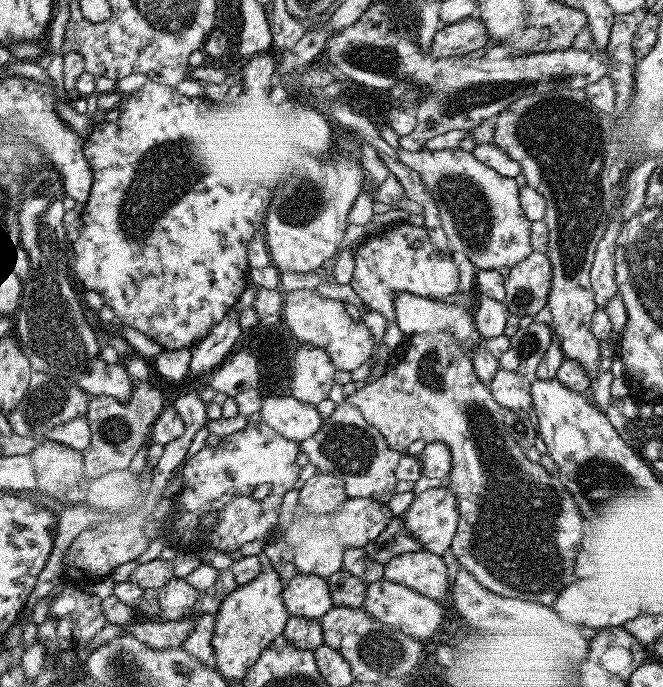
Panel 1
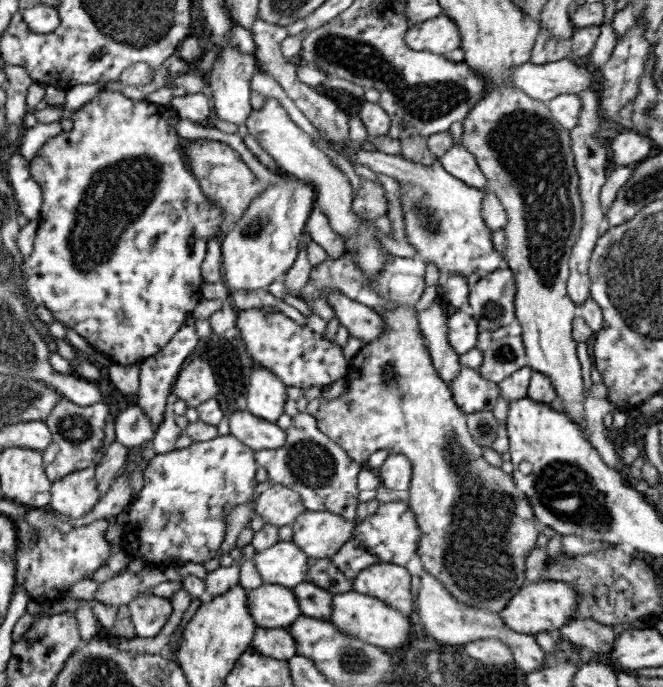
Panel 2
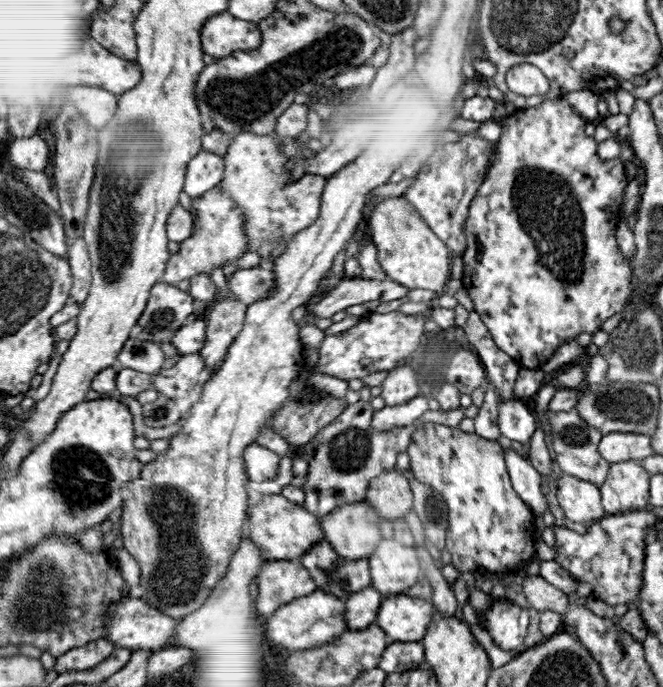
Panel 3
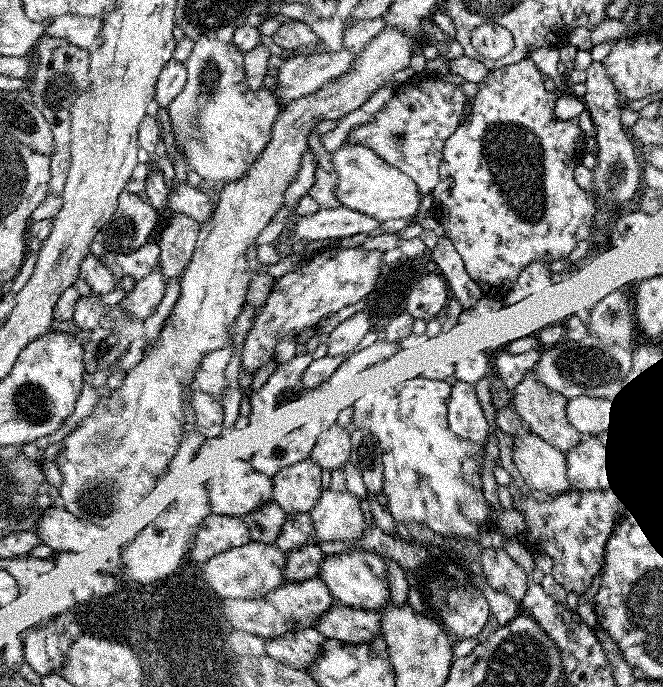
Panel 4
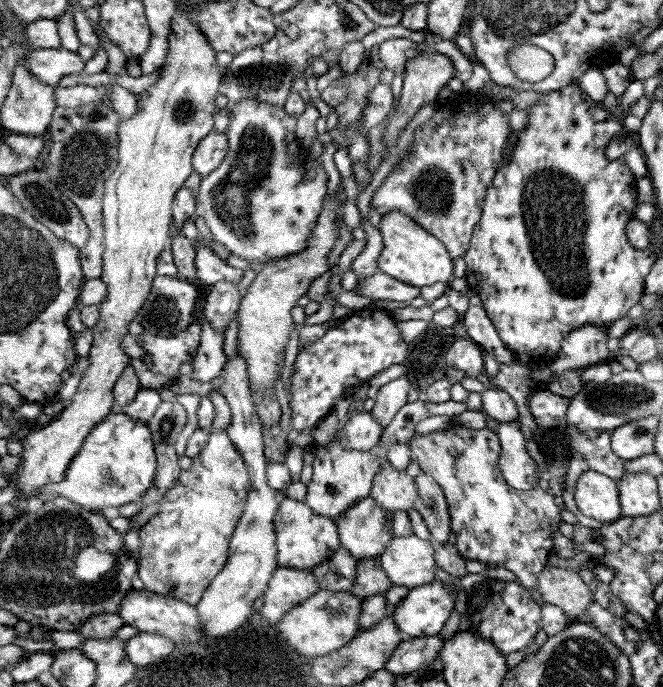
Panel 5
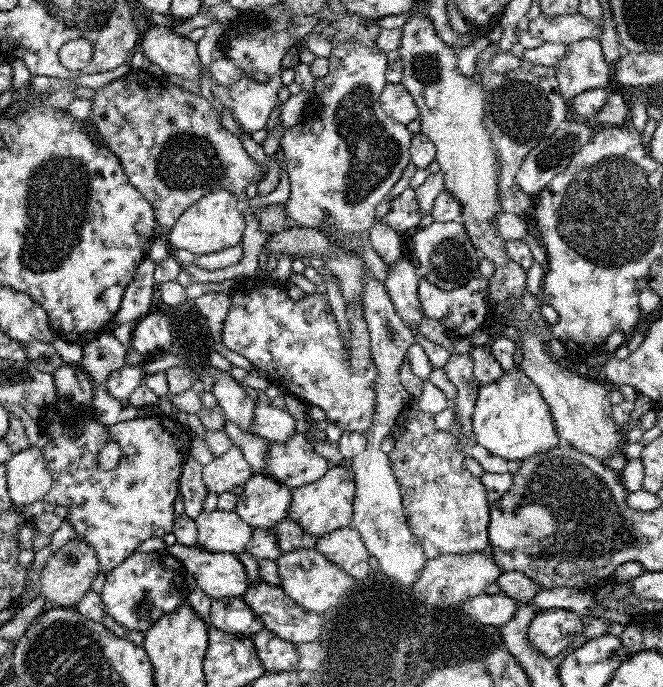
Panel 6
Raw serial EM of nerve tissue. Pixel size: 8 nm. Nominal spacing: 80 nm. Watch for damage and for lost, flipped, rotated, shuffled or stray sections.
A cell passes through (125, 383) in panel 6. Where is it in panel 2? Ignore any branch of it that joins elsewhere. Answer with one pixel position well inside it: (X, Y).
(131, 429)

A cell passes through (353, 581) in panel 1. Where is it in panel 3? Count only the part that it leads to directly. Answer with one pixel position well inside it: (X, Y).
(363, 610)

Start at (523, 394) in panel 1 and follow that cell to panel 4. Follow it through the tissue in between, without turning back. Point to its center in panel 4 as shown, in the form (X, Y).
(142, 305)

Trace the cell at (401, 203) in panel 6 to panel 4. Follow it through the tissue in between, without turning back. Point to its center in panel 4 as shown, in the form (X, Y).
(183, 199)

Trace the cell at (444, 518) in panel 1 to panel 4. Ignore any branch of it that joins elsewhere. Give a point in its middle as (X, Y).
(236, 491)

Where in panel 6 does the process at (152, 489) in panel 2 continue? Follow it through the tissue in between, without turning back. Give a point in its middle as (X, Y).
(113, 512)

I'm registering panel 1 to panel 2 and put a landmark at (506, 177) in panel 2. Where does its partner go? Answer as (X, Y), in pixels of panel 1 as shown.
(539, 165)

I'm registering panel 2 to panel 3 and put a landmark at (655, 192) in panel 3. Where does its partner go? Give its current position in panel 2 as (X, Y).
(0, 187)

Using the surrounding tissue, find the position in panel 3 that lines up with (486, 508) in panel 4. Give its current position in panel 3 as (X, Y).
(536, 547)

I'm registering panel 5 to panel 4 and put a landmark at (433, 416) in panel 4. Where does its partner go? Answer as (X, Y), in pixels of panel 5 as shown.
(493, 472)

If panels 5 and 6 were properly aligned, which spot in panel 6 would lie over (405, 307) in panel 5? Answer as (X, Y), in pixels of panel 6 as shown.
(216, 279)

